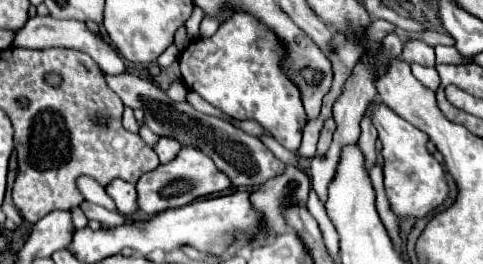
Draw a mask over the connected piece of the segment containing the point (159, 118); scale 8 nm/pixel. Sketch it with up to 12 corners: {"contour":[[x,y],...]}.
{"contour":[[131,73],[105,75],[155,135],[207,151],[233,187],[285,171],[257,137],[171,103]]}

